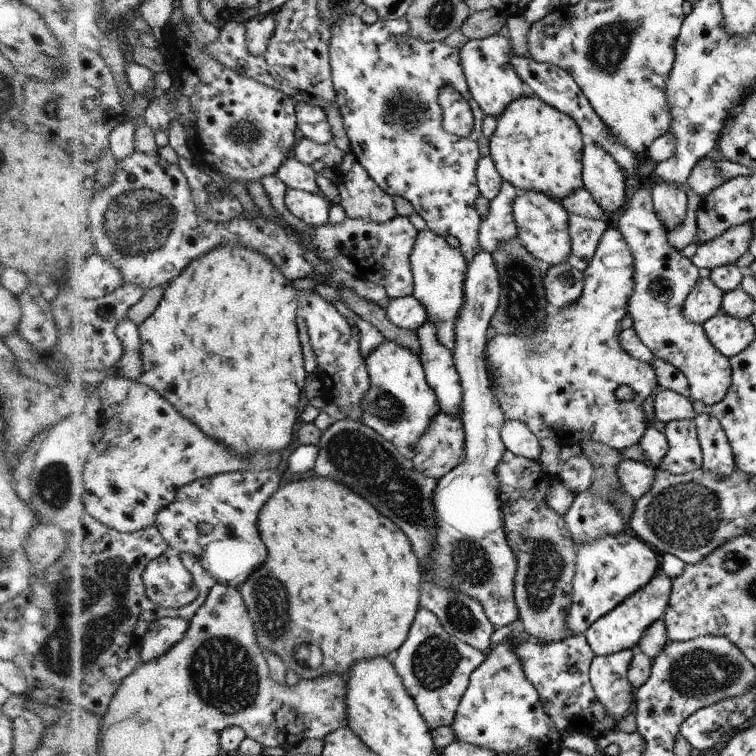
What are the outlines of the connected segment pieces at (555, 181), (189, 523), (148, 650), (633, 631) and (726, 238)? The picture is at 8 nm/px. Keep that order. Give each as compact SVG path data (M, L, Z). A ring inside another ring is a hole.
M520 96L497 117L489 146L498 174L512 183L518 192L544 192L562 202L564 196L583 187L583 152L586 148L583 132L573 117L538 96Z
M276 470L231 472L206 477L179 490L178 500L159 514L157 527L170 544L170 554L196 554L204 568L213 572L220 583L243 587L268 560L268 545L260 532L260 516L272 496L282 488L282 476Z
M166 617L157 620L147 632L141 651L142 662L152 662L168 654L186 638L191 621L186 618Z
M656 573L656 578L640 588L634 595L623 600L614 611L608 612L602 618L596 620L591 627L584 632L588 637L588 644L595 649L597 655L608 656L628 648L636 648L643 638L644 631L651 627L656 620L663 618L670 602L674 581L664 573Z
M754 221L742 226L732 226L718 238L697 246L696 253L691 257L697 268L718 268L728 264L736 265L738 258L744 256L751 247Z

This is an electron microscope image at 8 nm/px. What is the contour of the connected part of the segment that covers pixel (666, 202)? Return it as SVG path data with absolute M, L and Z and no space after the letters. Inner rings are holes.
M655 179L651 195L654 197L656 216L667 225L669 231L687 220L688 197L685 190Z

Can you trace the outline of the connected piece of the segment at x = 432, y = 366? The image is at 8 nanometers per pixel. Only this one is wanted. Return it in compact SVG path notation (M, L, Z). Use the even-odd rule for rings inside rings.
M429 319L416 330L416 336L420 342L418 355L426 370L427 383L435 390L442 411L459 416L463 394L453 352L438 342L436 326Z

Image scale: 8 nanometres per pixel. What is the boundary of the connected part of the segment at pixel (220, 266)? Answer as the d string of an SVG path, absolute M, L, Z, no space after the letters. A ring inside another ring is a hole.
M224 244L194 260L176 280L173 280L166 288L166 294L158 312L140 325L146 372L137 381L156 388L162 396L172 401L184 416L194 420L208 435L224 442L228 448L232 446L234 452L240 452L242 456L252 456L254 452L266 452L266 454L282 452L290 448L296 438L298 432L296 426L300 422L300 402L302 402L302 394L309 376L303 340L298 328L298 315L301 314L300 292L295 287L295 281L290 280L270 256L266 256L264 252L258 252L256 248L250 248L248 244Z

